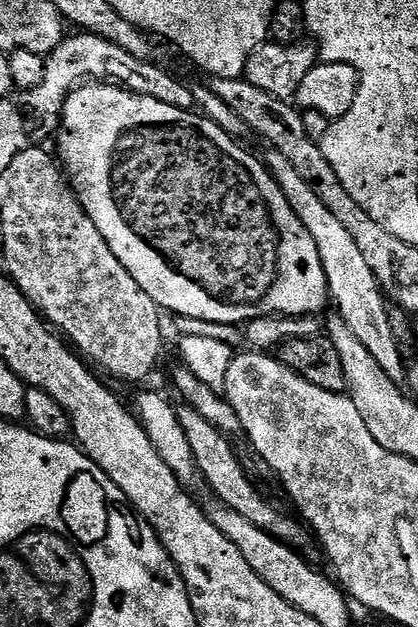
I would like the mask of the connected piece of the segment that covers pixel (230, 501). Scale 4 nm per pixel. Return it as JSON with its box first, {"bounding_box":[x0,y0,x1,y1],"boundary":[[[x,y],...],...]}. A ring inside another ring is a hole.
{"bounding_box":[178,408,311,552],"boundary":[[[191,408],[178,410],[178,419],[186,433],[188,448],[192,448],[194,465],[197,473],[206,477],[206,482],[210,485],[210,490],[215,494],[217,501],[230,510],[235,510],[244,520],[256,524],[264,533],[270,534],[277,542],[284,542],[287,546],[302,552],[309,544],[311,535],[307,527],[293,513],[285,514],[282,510],[277,510],[252,483],[246,479],[246,470],[238,463],[238,458],[234,455],[234,450],[230,447],[231,440],[225,433],[204,420],[204,417],[197,414]],[[307,534],[307,535],[306,535]],[[310,537],[310,538],[309,538]]]}

